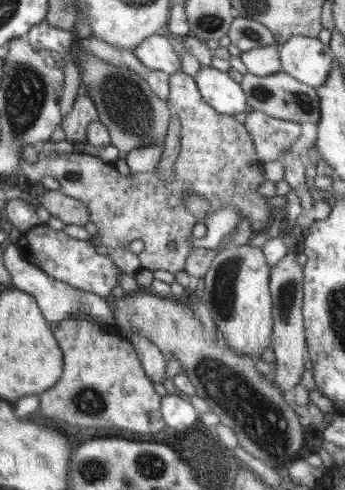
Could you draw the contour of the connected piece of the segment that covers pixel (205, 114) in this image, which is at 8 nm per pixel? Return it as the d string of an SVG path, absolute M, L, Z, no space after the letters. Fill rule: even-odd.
M179 71L170 75L169 85L167 102L182 128L179 155L171 180L165 180L159 171L132 172L124 177L113 163L78 152L40 152L38 161L21 162L19 172L32 182L41 182L44 177L53 176L59 182L59 190L81 200L91 212L102 251L110 252L119 247L127 249L131 241L141 239L145 249L138 257L143 269L177 273L184 271L188 255L195 250L188 241L195 223L204 221L188 210L187 198L183 195L195 192L209 200L210 211L206 217L225 206L233 206L240 215L240 222L247 217L250 219L253 235L267 230L265 221L269 211L263 205L265 197L255 193L259 183L263 183L263 163L248 127L237 122L233 116L217 112L201 95L194 77ZM169 243L175 243L175 249L171 249Z

